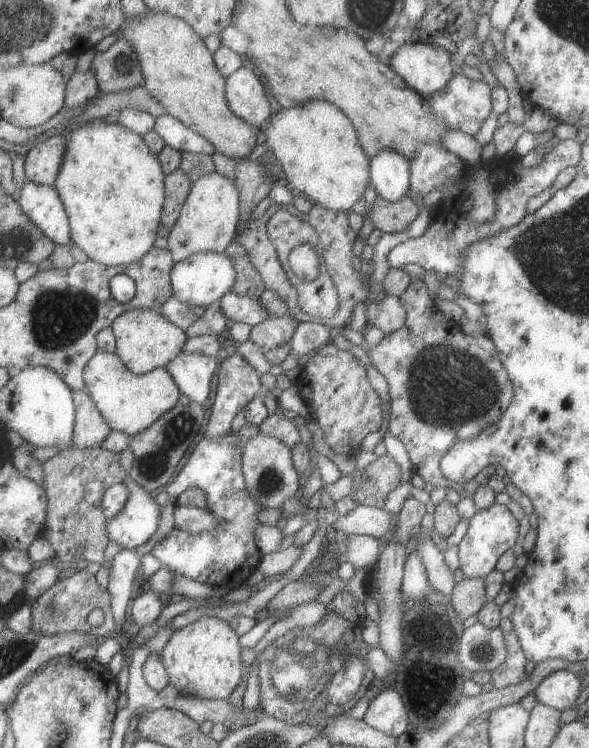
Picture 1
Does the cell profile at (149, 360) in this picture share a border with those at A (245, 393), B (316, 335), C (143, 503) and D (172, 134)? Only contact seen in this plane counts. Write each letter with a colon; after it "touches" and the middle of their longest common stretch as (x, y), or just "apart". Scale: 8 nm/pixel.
A: apart
B: apart
C: apart
D: apart

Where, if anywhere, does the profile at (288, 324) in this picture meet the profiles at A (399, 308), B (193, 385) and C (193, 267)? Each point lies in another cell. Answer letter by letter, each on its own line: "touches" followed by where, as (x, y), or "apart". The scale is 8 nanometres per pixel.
A: apart
B: apart
C: apart

